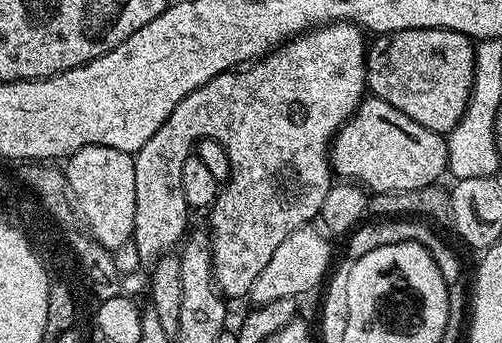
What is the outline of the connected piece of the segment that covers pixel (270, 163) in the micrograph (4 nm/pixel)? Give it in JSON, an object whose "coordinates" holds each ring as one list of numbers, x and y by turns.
{"coordinates":[[330,22,303,32,300,36,293,37,292,40,285,41,280,48,273,49,269,55,252,61,252,63,242,67,240,70,224,72,215,78,211,78,211,82,199,86,199,90,187,94,187,98,183,98,183,102,179,102,179,106,175,106,175,110,167,118,167,122,163,122,159,133,161,144,157,144,158,142,144,144,133,156,133,165,135,166,135,226,133,227,132,240,135,246,138,247,141,264,145,266,152,265,172,249,169,248,172,244,177,246,182,243,183,237,187,232,185,219,191,215,190,209,183,198,183,162,191,159,191,153,194,151,198,140,214,140,227,150,227,158,231,162,231,170,229,171,228,180,224,181,222,187,225,189,222,192,220,189,214,195,213,203,207,212,207,215,209,215,207,228,211,233,211,247,213,250,213,279,218,289,226,297,248,297,251,286,255,286,255,278,259,278,259,274,266,268,267,262,271,262,271,254,275,254,275,249,279,246,279,242,283,242,283,238,287,238,287,234,304,228,310,222,318,219,323,206,323,198,327,198,327,190,331,187,331,179,329,180,329,176,331,177,329,149,332,145,333,137,341,131,345,121,356,112,362,100,366,99,367,96,367,85,365,82,366,55,367,36,358,25,352,22]]}

